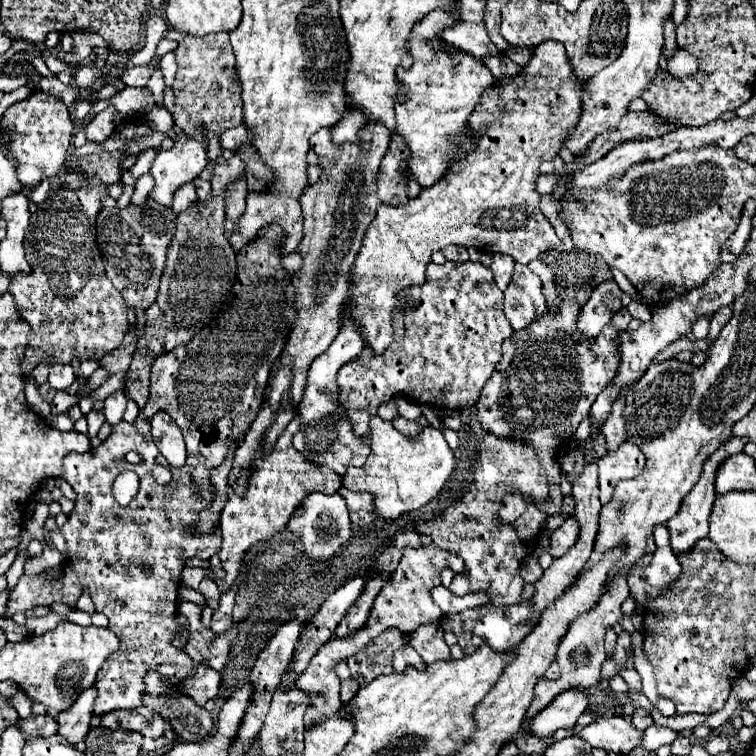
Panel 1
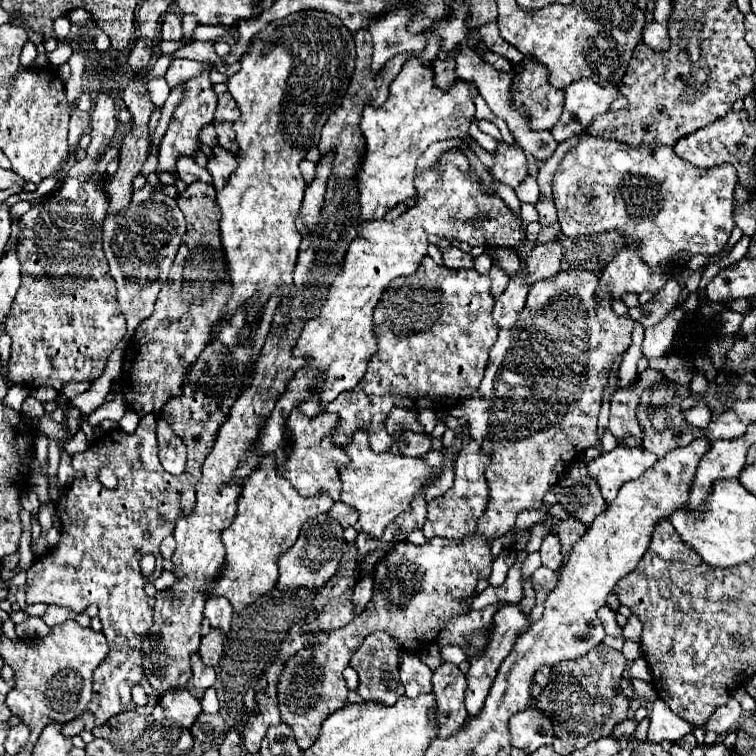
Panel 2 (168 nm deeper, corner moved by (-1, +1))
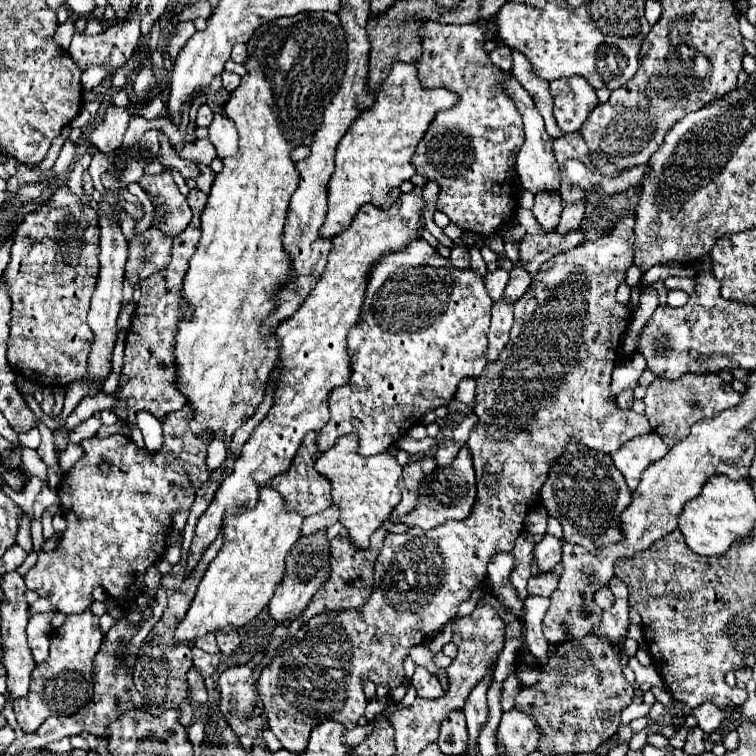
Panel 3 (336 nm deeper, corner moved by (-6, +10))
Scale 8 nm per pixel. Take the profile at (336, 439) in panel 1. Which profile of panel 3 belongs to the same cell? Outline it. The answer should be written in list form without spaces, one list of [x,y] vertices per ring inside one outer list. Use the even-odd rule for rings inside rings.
[[[316,431],[308,433],[304,439],[302,439],[302,445],[298,447],[298,453],[294,455],[294,461],[290,465],[290,469],[284,473],[284,475],[278,475],[270,481],[270,487],[276,489],[282,499],[286,501],[288,509],[296,509],[296,513],[302,513],[302,517],[310,517],[310,515],[316,515],[324,509],[330,507],[330,481],[326,481],[316,469],[314,469],[314,461],[318,457],[318,451],[316,451]]]

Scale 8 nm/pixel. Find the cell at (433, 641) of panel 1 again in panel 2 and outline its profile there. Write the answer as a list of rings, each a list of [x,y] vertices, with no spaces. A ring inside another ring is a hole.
[[[441,660],[441,666],[433,672],[433,692],[437,694],[437,710],[441,722],[441,738],[457,732],[467,716],[463,696],[467,690],[465,674],[451,662]]]

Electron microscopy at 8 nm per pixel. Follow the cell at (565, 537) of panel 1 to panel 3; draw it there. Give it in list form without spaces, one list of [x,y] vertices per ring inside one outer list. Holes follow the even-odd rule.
[[[544,535],[544,539],[534,547],[534,561],[540,573],[548,573],[562,559],[562,541],[552,535]]]

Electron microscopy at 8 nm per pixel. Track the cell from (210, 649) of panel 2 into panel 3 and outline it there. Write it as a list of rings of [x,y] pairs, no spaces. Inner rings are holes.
[[[192,649],[192,661],[194,661],[194,667],[202,673],[202,677],[212,677],[218,669],[218,655],[210,655],[210,653],[204,653],[202,649]]]

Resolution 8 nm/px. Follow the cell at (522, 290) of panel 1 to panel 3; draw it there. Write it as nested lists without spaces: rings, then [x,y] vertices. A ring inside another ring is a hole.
[[[496,301],[492,305],[492,325],[488,331],[488,349],[486,349],[488,363],[494,363],[498,359],[498,353],[506,347],[510,327],[512,327],[512,305]]]

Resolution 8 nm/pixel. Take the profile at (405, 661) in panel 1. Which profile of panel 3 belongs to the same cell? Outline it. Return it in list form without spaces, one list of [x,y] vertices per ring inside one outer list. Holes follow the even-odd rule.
[[[424,667],[416,669],[416,673],[412,677],[412,687],[416,687],[418,697],[422,697],[422,699],[438,699],[444,693],[440,681],[434,675],[430,675]]]

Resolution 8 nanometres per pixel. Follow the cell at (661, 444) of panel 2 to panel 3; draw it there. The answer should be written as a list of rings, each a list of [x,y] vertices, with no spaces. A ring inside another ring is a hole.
[[[686,373],[676,381],[654,379],[654,383],[646,389],[644,403],[646,403],[646,417],[648,417],[654,433],[658,433],[658,437],[668,447],[672,447],[690,433],[690,427],[696,421],[714,417],[714,415],[722,413],[724,409],[732,409],[734,405],[740,403],[740,399],[742,399],[742,395],[736,393],[728,383],[724,383],[720,379],[720,375],[714,375],[714,373],[692,375],[692,373]]]

